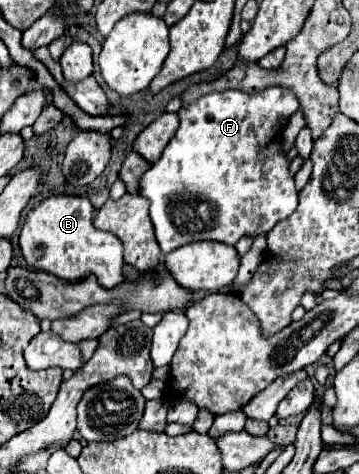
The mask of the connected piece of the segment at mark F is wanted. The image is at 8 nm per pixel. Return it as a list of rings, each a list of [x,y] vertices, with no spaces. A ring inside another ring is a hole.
[[[281,85],[265,87],[249,95],[239,89],[213,91],[179,109],[179,129],[167,143],[157,163],[139,179],[139,193],[149,199],[149,217],[163,253],[193,241],[219,241],[235,245],[241,237],[255,239],[269,233],[275,223],[287,219],[299,203],[295,181],[289,173],[289,161],[283,151],[281,131],[297,111],[299,101],[291,89]]]

